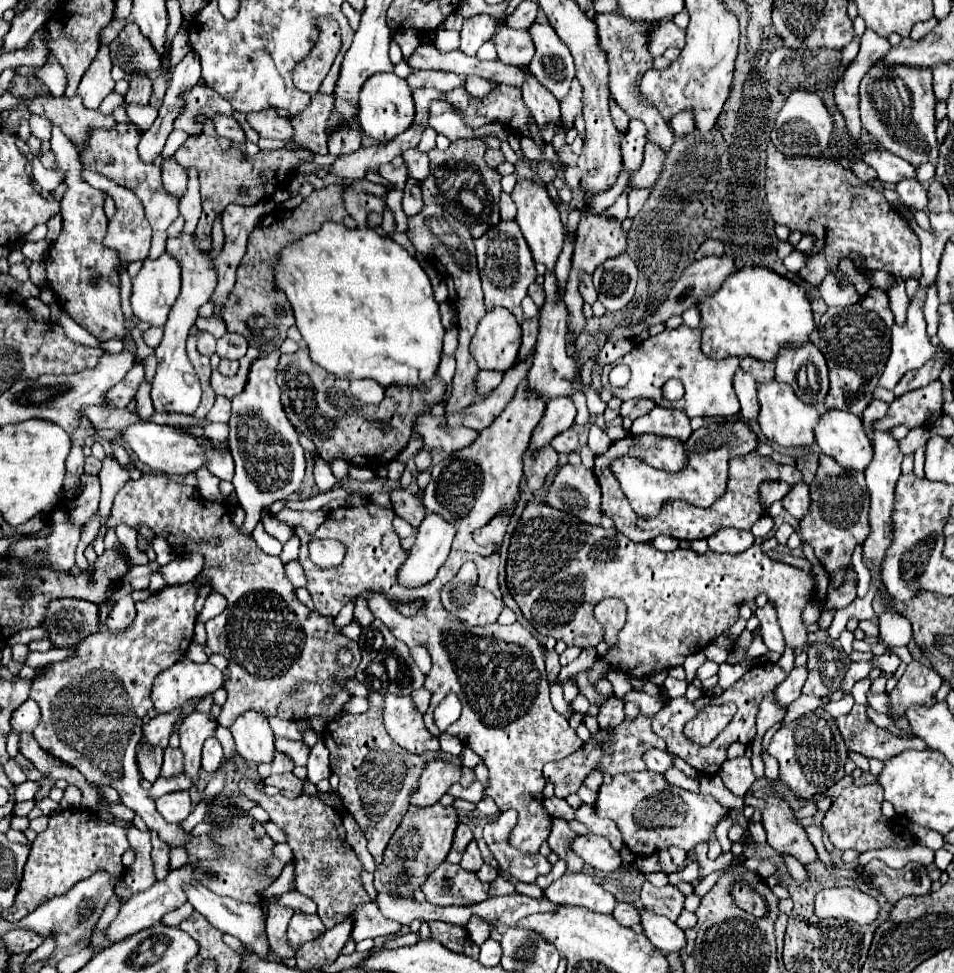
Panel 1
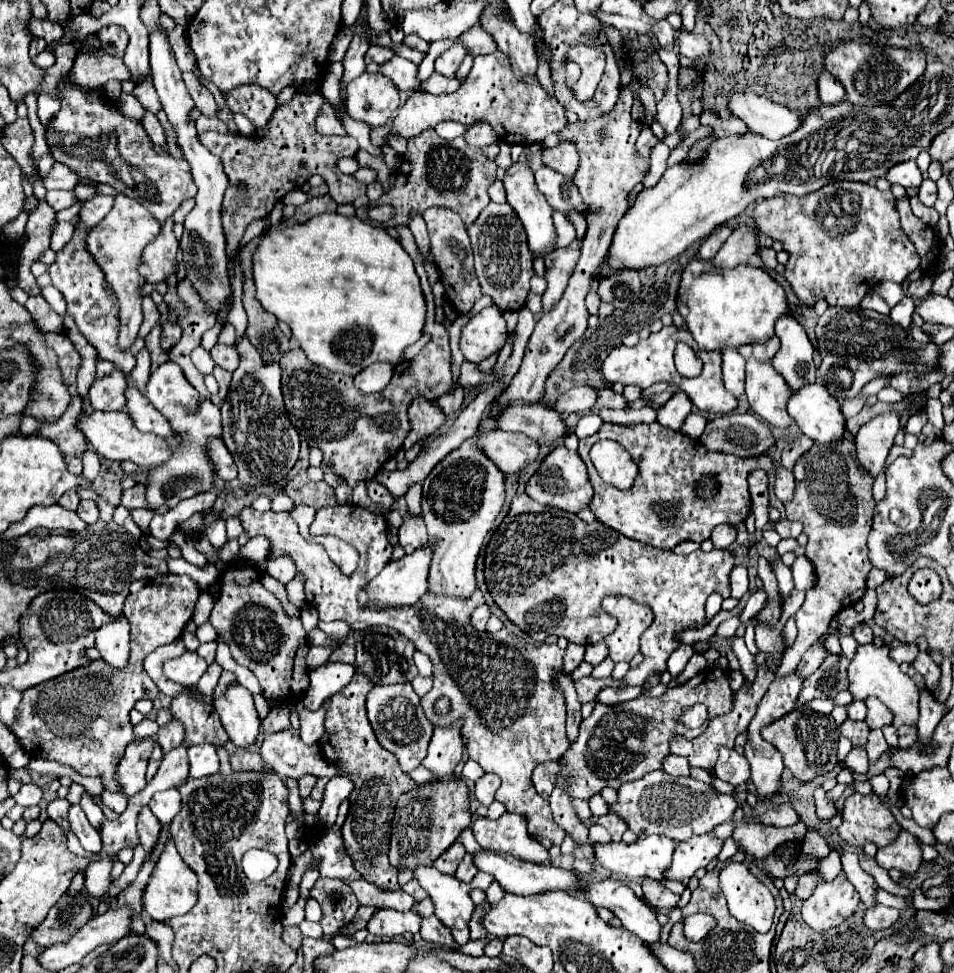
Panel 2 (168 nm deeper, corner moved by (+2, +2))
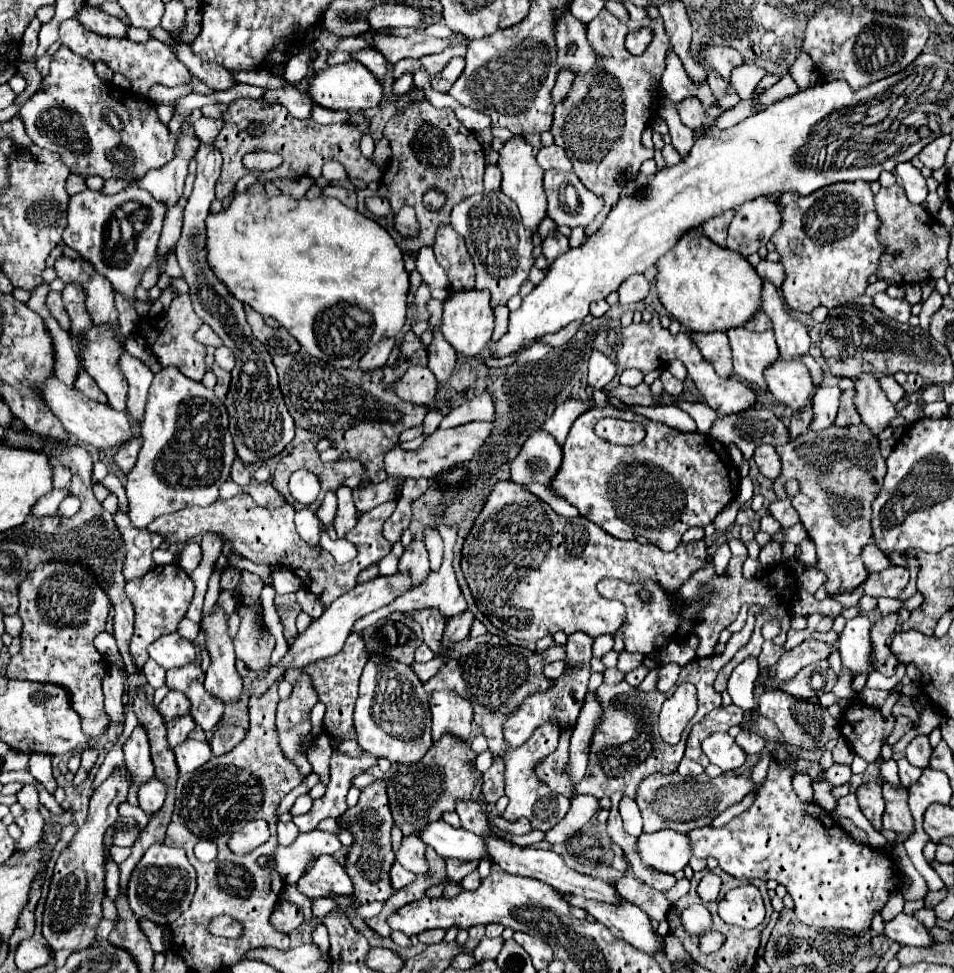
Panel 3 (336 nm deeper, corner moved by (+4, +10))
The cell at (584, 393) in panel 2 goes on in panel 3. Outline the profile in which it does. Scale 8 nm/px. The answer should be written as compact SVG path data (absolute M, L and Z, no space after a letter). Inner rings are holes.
M593 349L591 359L589 359L589 381L587 385L591 389L605 389L605 385L615 377L615 363L603 355L601 351Z

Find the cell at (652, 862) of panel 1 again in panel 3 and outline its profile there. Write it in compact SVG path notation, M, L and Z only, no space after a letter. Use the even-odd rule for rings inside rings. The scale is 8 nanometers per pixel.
M779 761L771 763L771 765L769 765L767 781L765 781L761 787L757 787L755 803L753 803L745 813L741 813L739 817L733 817L727 825L723 825L723 827L719 827L719 829L711 829L711 825L705 825L705 827L699 827L699 829L693 829L693 831L687 833L687 837L691 837L691 855L693 855L693 857L699 857L699 859L715 857L715 859L719 861L719 867L721 867L723 871L727 871L729 875L737 877L737 879L757 879L757 877L759 877L759 879L765 879L765 881L775 879L777 883L785 885L787 891L791 893L791 897L795 899L795 915L797 915L797 919L799 919L801 923L813 925L813 927L817 927L817 929L849 929L849 931L853 931L853 933L867 931L867 929L871 927L871 915L873 915L877 909L883 909L883 905L885 905L885 901L887 901L887 895L897 889L897 883L899 883L897 863L893 861L891 855L883 853L883 849L873 849L873 847L869 847L869 845L857 843L851 835L847 835L847 833L829 817L829 813L821 811L821 809L815 807L813 803L801 803L801 801L797 799L797 795L793 793L793 787L791 787L791 777L793 777L793 775L795 775L795 769L793 769L791 765L779 763Z

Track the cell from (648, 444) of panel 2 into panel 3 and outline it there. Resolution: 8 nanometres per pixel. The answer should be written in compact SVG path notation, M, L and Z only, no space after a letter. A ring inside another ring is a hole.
M589 409L575 421L571 427L571 433L563 445L563 465L559 473L555 475L551 487L557 495L565 497L571 505L579 509L579 513L599 527L603 527L607 533L611 533L617 539L637 539L639 543L655 543L663 551L673 551L681 535L689 527L705 527L713 523L719 511L727 507L735 497L735 483L741 481L739 469L735 463L731 463L729 453L723 443L715 441L711 435L701 433L683 433L677 429L671 429L663 423L649 421L641 415L633 415L629 421L637 421L645 427L647 435L637 445L615 445L605 439L601 439L595 433L595 425L601 417L619 417L617 409Z

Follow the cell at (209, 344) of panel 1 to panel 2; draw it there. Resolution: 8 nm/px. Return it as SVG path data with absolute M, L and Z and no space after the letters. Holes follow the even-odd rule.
M201 345L193 351L191 361L193 361L193 365L195 365L203 375L211 375L216 366L215 361L213 361L211 355L209 355L209 351L205 351Z

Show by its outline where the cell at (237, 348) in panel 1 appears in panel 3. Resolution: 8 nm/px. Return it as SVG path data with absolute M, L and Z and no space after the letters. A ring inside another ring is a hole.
M225 345L217 347L217 349L215 349L215 363L217 363L219 367L223 367L225 371L231 371L233 365L235 365L235 357L233 357L231 349L227 349Z

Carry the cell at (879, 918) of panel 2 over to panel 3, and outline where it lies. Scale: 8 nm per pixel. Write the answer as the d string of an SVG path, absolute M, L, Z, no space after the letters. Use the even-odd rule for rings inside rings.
M903 911L895 919L885 921L885 935L901 945L915 945L915 947L931 945L931 937L927 929L915 917Z

